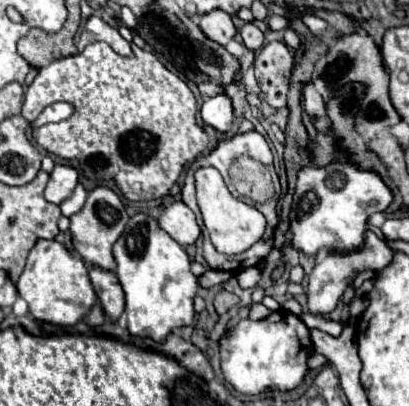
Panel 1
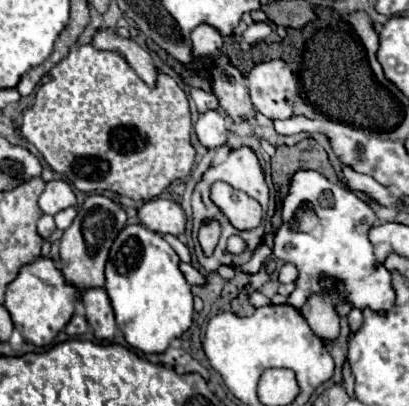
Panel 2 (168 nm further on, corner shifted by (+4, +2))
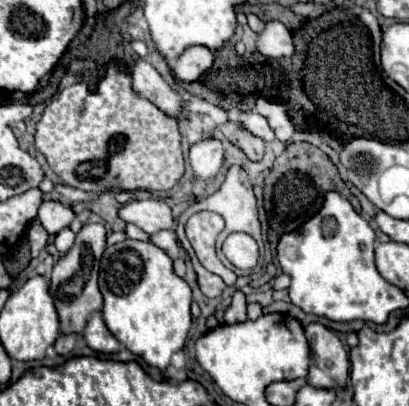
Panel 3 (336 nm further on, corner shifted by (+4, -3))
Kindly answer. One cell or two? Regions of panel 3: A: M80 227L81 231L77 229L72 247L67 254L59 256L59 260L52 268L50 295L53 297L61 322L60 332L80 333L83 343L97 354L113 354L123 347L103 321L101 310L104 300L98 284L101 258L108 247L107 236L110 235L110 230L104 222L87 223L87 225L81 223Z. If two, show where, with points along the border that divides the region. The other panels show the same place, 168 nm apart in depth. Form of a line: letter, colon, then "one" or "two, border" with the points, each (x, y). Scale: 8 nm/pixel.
A: two, border (100, 312), (95, 310), (88, 317), (82, 333)

